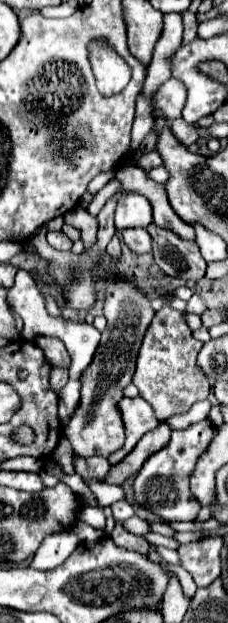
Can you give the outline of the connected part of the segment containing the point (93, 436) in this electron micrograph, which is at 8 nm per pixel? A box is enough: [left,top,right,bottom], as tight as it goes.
[65,277,155,457]

